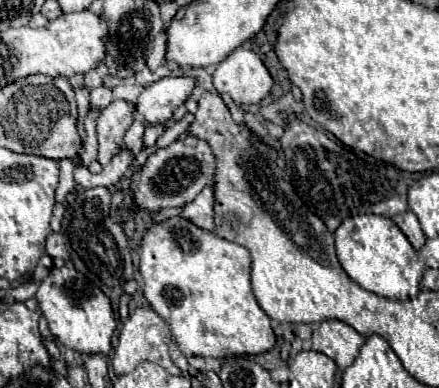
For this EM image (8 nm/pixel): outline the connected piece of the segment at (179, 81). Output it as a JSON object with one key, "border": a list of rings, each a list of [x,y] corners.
{"border":[[[162,78],[150,84],[136,100],[136,116],[148,126],[166,124],[194,88],[194,78]]]}

